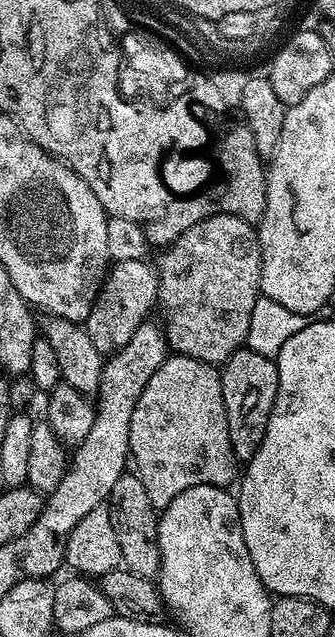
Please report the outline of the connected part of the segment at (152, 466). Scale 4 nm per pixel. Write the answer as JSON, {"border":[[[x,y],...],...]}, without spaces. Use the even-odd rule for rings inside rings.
{"border":[[[174,353],[152,373],[152,381],[144,385],[144,393],[140,393],[136,409],[132,409],[130,459],[133,470],[147,489],[148,500],[156,509],[167,507],[184,489],[192,489],[192,485],[229,488],[239,478],[240,460],[234,456],[228,437],[228,413],[224,409],[222,377],[217,366]]]}

